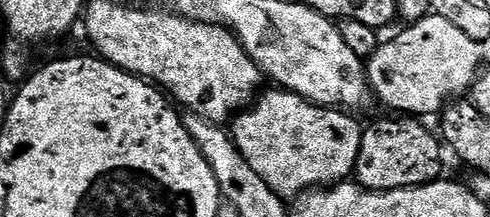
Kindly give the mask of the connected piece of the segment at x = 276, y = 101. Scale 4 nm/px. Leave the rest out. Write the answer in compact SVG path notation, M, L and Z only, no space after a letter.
M266 90L252 106L232 120L233 143L243 153L247 165L251 165L251 169L255 169L255 173L259 173L259 177L263 177L263 181L271 185L273 192L286 201L296 200L314 189L325 189L348 180L357 166L362 124L357 124L353 120L356 118L348 110L318 107L316 103L310 103L294 91L272 90Z

